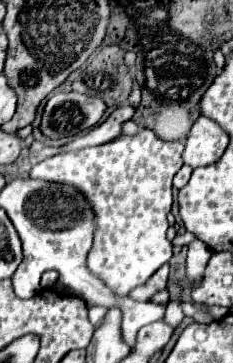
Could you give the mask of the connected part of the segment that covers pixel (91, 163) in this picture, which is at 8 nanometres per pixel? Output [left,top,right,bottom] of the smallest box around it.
[29,127,185,297]

